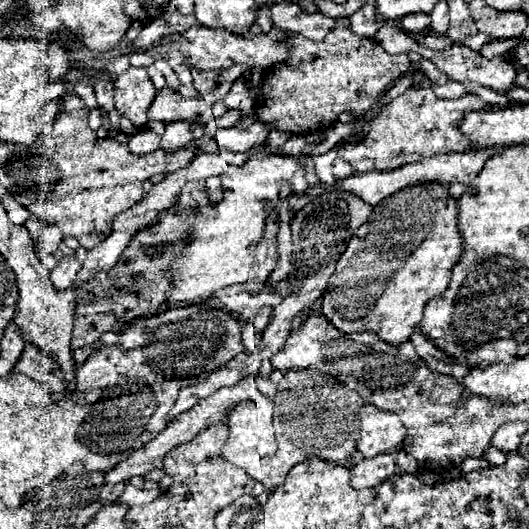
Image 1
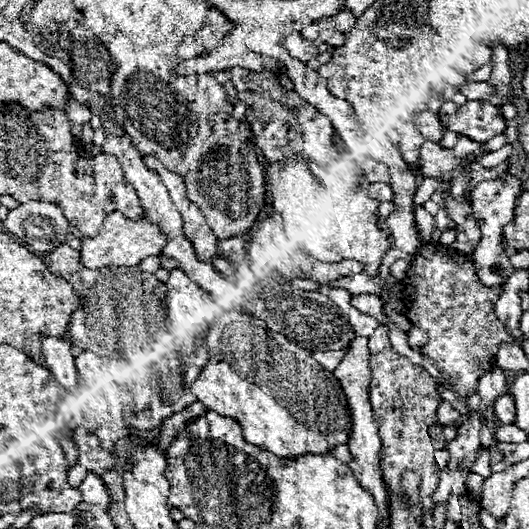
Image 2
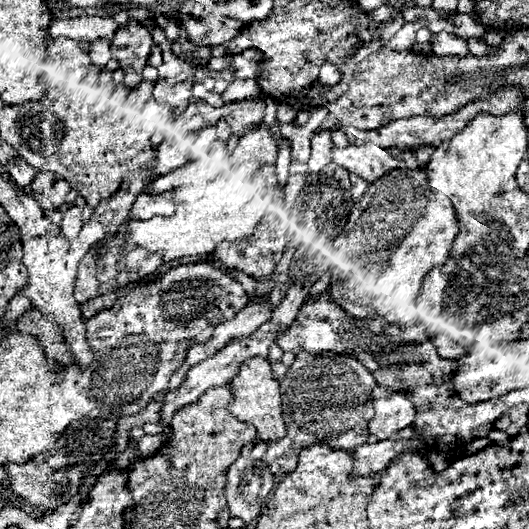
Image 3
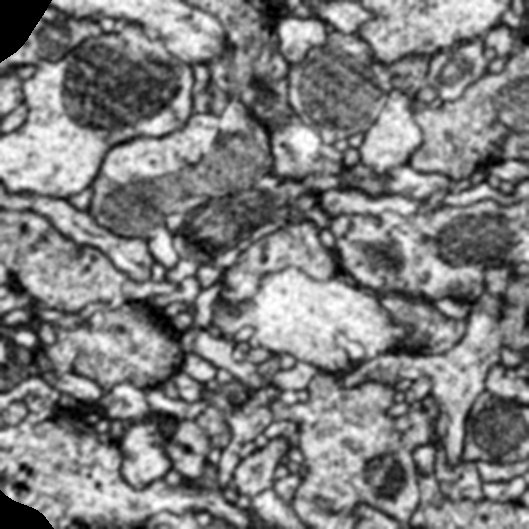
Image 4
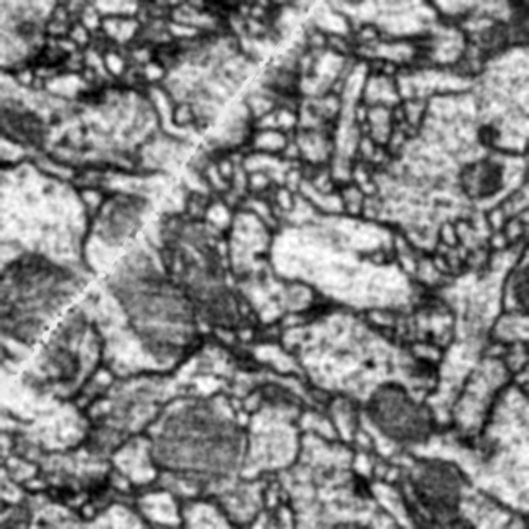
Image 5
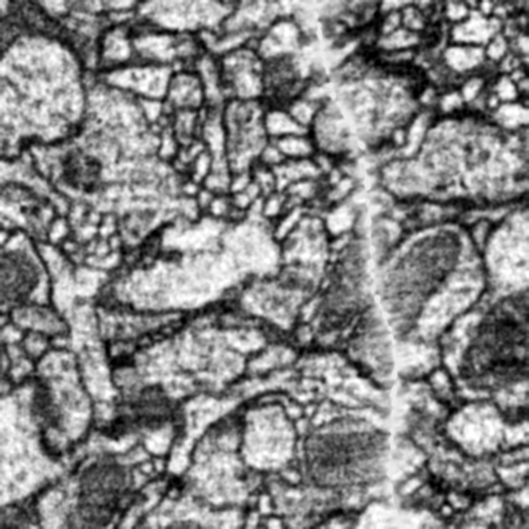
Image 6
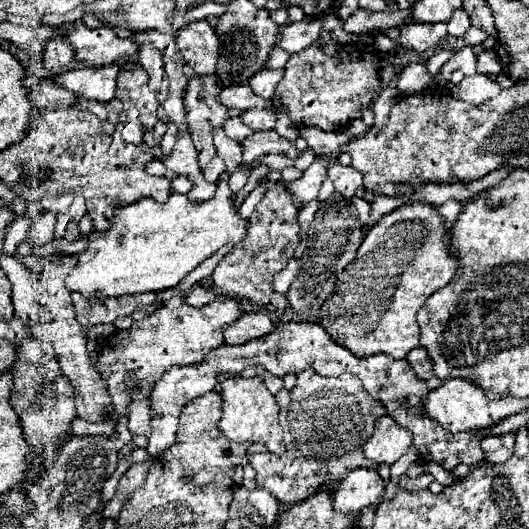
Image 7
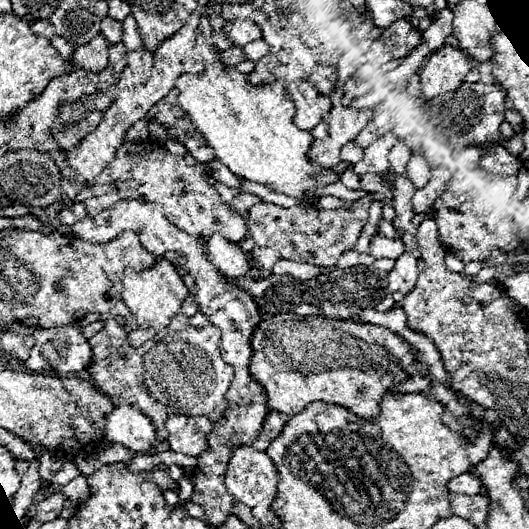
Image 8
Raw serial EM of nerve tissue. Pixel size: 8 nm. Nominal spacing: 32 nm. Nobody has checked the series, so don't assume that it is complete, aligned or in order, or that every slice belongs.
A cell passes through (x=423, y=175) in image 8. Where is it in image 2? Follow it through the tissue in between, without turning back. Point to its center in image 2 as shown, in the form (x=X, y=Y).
(x=424, y=222)

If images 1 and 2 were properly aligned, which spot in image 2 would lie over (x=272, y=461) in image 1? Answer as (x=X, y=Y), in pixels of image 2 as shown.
(x=78, y=263)

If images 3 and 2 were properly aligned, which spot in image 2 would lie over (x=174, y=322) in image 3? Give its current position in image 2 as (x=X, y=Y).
(x=205, y=164)

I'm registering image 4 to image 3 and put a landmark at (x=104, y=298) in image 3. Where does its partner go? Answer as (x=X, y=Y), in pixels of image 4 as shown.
(x=443, y=310)

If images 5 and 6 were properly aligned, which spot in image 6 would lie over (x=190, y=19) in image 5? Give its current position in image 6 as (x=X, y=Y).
(x=395, y=41)

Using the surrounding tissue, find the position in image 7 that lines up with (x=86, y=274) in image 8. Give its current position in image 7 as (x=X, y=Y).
(x=197, y=460)

